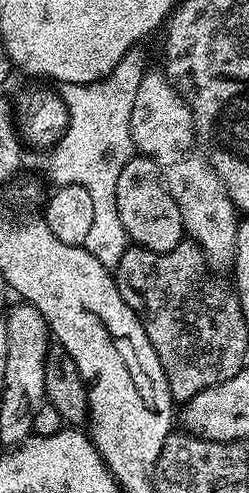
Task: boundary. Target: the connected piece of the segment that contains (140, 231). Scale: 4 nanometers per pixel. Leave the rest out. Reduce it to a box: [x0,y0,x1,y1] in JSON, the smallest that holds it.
[116,155,185,253]

